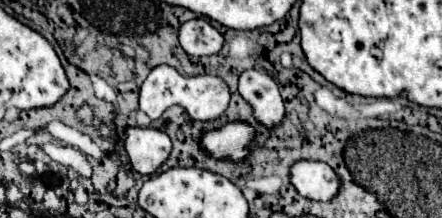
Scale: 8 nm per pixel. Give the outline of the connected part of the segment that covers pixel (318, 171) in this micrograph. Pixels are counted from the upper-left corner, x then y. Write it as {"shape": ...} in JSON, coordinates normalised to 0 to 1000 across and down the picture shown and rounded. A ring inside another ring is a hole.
{"shape":[[[706,729],[670,739],[656,766],[656,839],[683,904],[710,922],[747,922],[747,904],[765,885],[765,849],[769,849],[747,757]]]}

